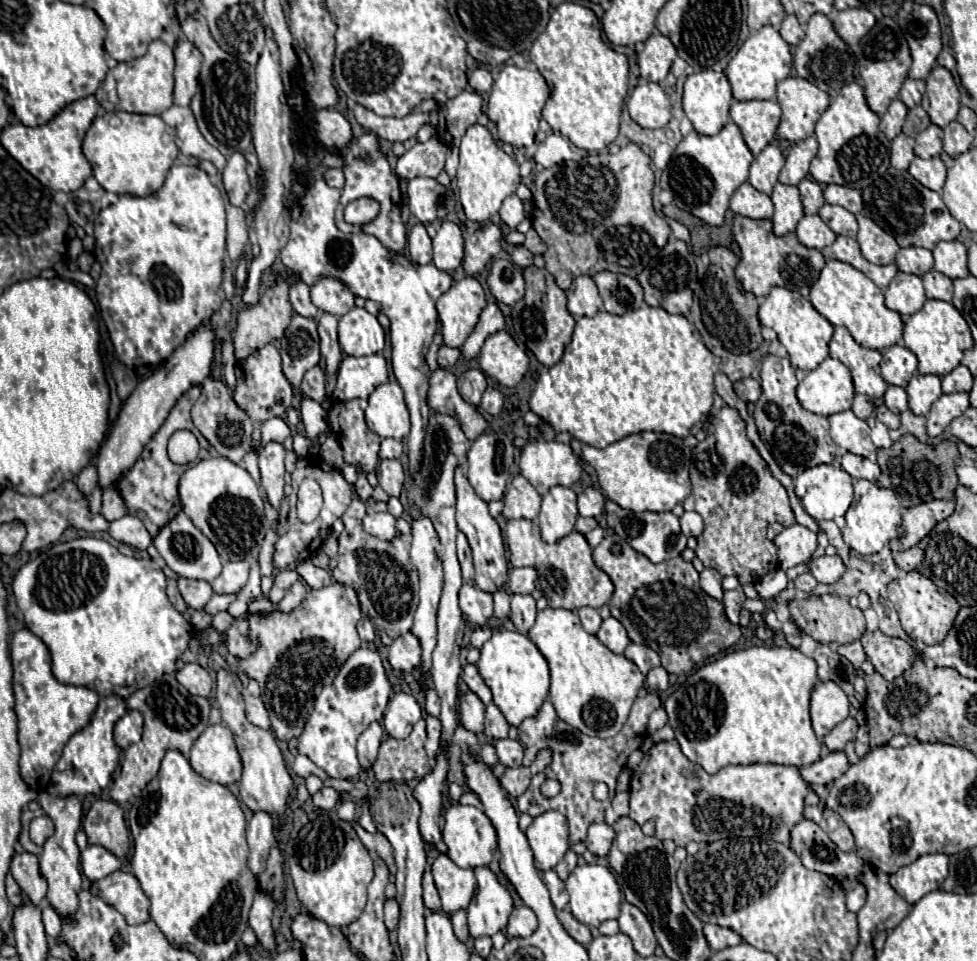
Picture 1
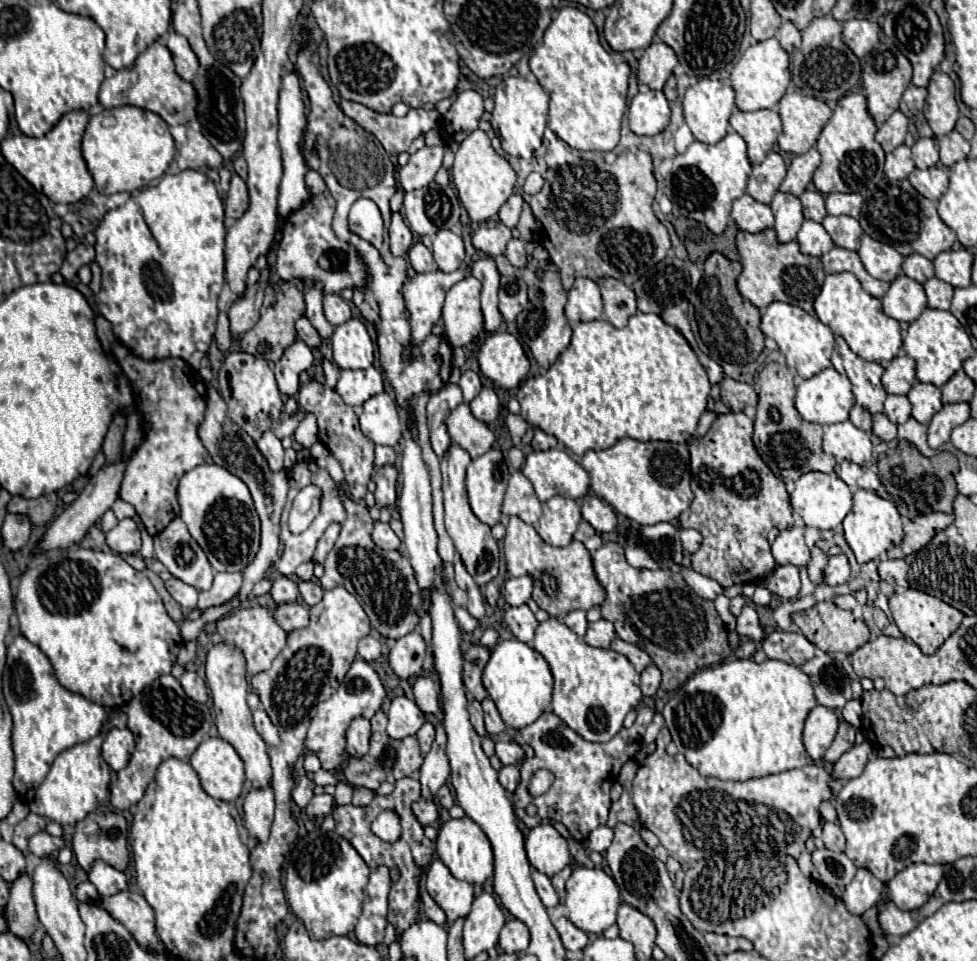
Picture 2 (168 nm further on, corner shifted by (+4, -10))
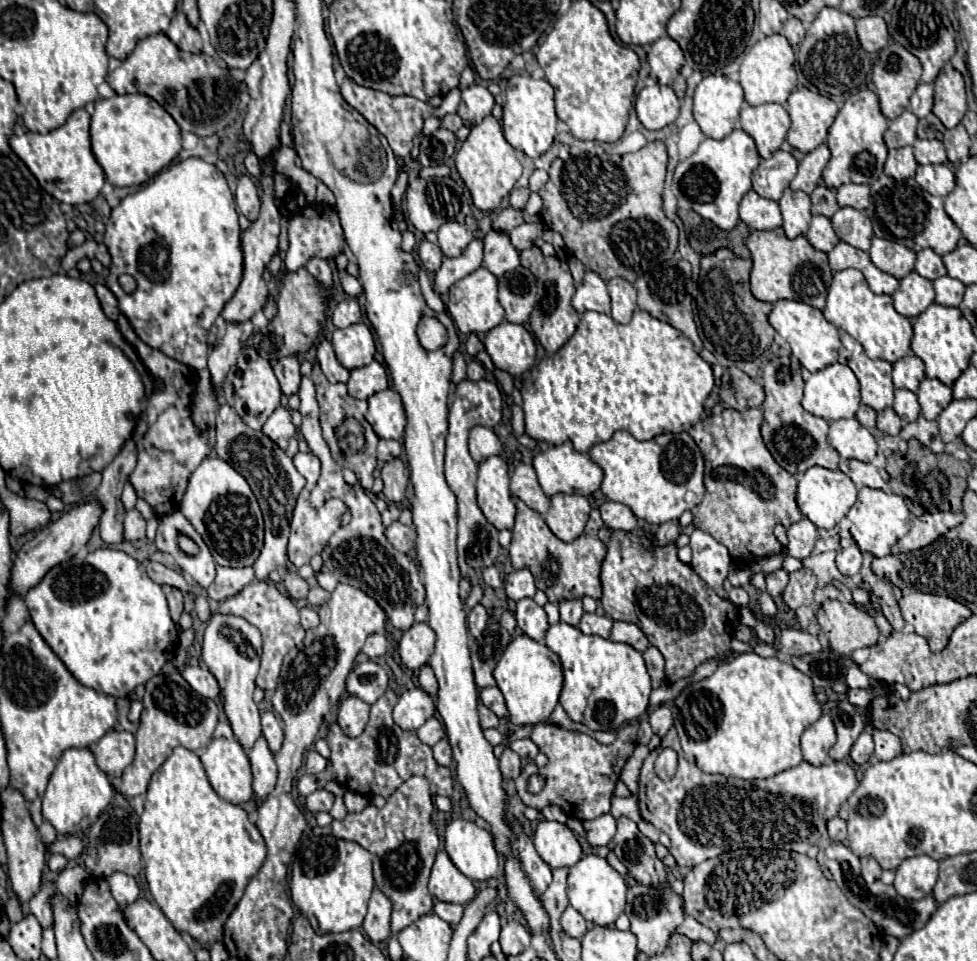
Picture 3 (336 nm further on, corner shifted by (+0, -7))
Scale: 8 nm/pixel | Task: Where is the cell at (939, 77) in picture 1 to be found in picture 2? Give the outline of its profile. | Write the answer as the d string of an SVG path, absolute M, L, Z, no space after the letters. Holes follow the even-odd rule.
M940 69L934 71L930 85L928 85L928 99L926 99L926 121L932 127L936 137L950 133L958 119L958 105L956 105L956 85L954 81L942 73Z

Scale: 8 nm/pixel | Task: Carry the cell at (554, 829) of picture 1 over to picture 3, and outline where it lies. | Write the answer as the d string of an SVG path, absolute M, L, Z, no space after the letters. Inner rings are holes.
M542 820L534 832L534 848L550 868L574 866L582 858L582 848L574 832L560 822Z

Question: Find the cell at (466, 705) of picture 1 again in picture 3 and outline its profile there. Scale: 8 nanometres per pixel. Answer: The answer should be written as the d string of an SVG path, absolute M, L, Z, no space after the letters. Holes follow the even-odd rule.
M482 702L478 704L478 716L480 716L480 726L482 728L496 728L498 726L498 718L492 710L488 710Z

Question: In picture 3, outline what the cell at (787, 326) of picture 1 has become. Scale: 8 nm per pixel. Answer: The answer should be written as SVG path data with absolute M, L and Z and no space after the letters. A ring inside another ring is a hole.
M778 300L770 312L770 324L772 328L790 344L792 354L800 360L800 364L810 370L818 372L838 360L838 348L840 348L840 338L838 330L824 318L824 314L804 302L794 302L794 300Z

